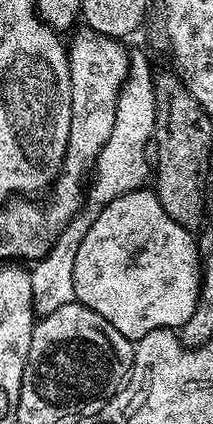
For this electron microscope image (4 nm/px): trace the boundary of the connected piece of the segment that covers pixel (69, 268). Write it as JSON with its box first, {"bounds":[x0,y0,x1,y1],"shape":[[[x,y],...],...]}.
{"bounds":[30,53,156,316],"shape":[[[133,53],[128,68],[128,78],[120,88],[118,108],[114,132],[110,132],[110,140],[102,148],[102,152],[94,160],[94,173],[86,190],[84,205],[69,220],[64,229],[55,235],[48,247],[47,254],[35,263],[30,270],[30,292],[32,293],[33,315],[43,316],[58,312],[65,304],[76,301],[74,292],[74,260],[78,257],[78,248],[86,232],[90,232],[90,224],[98,220],[102,208],[110,204],[118,196],[131,190],[139,190],[150,178],[150,147],[156,132],[156,83],[154,70],[148,67],[148,58],[144,54]]]}

